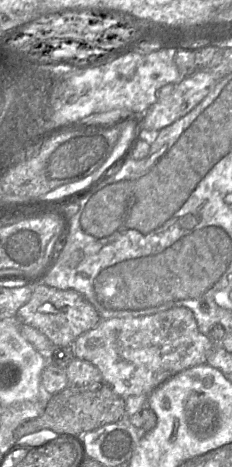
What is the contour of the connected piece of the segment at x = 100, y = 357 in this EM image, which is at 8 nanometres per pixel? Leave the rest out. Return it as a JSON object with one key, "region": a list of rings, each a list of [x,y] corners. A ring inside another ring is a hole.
{"region":[[[185,307],[146,316],[102,319],[96,327],[83,333],[73,342],[75,357],[96,366],[102,374],[103,381],[124,399],[133,395],[149,395],[181,371],[206,364],[215,346],[208,336],[199,331],[193,312]]]}

